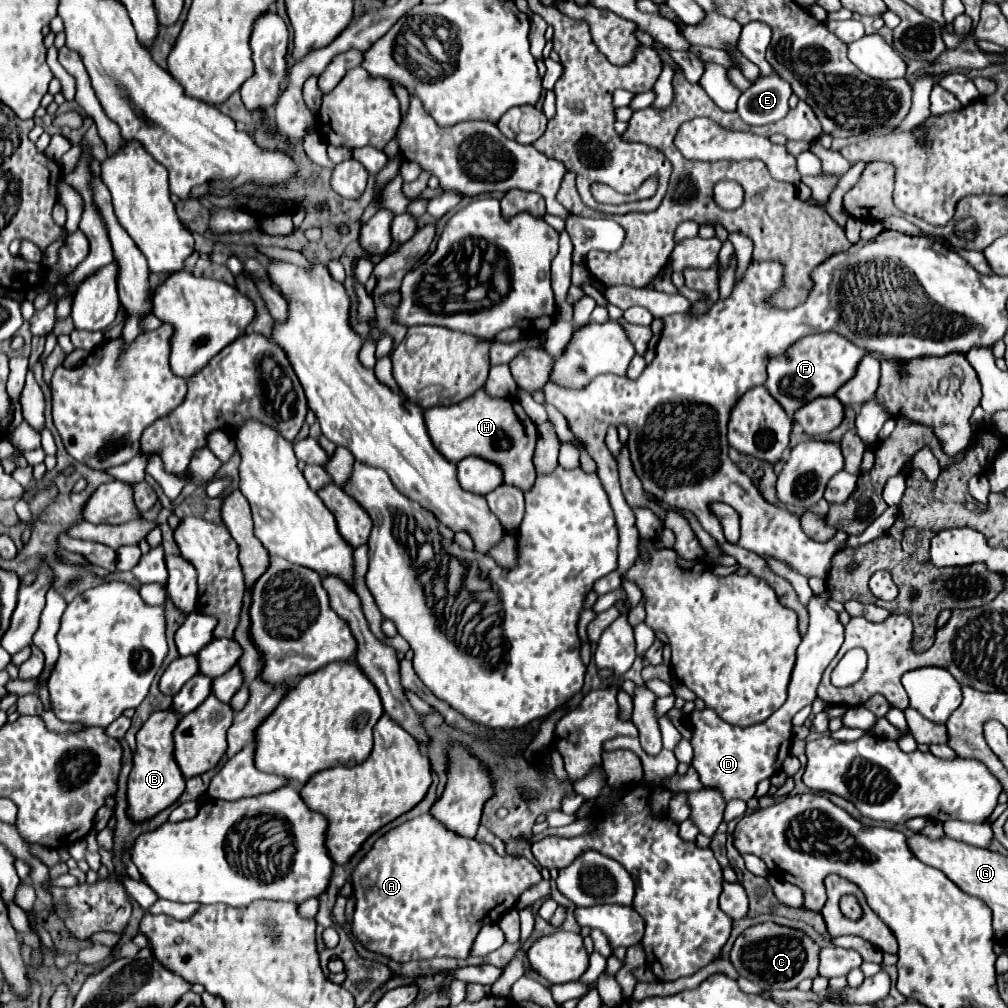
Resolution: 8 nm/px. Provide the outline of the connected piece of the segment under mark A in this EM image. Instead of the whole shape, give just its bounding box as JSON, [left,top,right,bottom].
[352,814,542,962]

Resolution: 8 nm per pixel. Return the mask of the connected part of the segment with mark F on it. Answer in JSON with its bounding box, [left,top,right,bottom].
[766,332,900,416]

